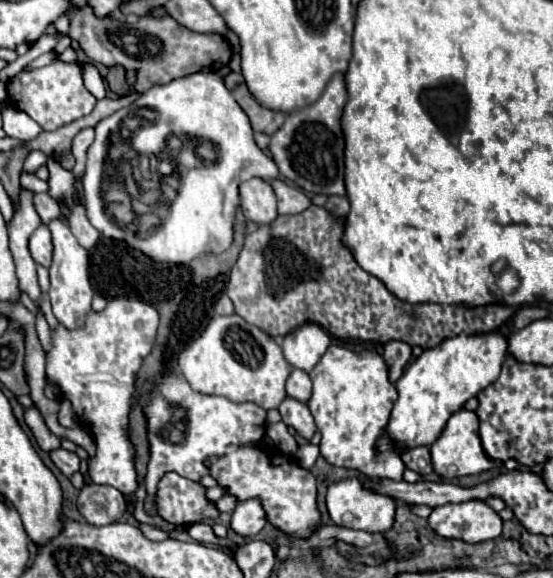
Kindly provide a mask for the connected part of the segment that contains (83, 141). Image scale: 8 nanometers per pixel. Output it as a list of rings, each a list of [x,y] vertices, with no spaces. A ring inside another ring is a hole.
[[[86,127],[86,129],[82,129],[82,131],[76,135],[76,139],[74,139],[74,143],[72,143],[72,155],[74,155],[74,159],[76,159],[76,165],[74,165],[74,173],[76,173],[76,175],[82,175],[82,173],[84,173],[86,151],[88,151],[88,147],[92,145],[92,141],[94,141],[94,129],[92,129],[92,127]]]

